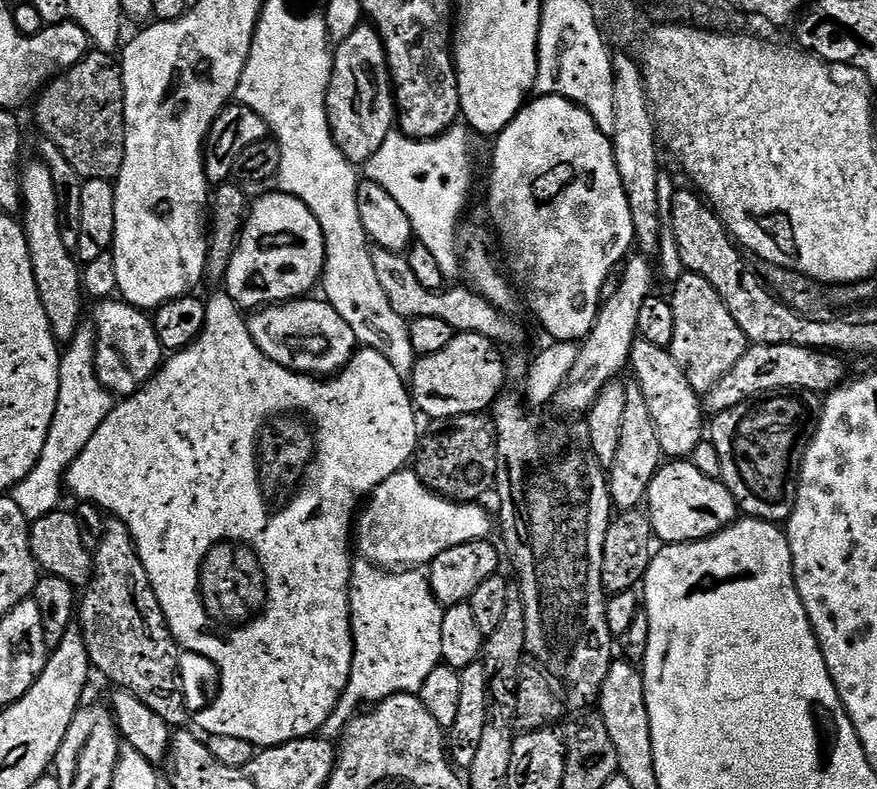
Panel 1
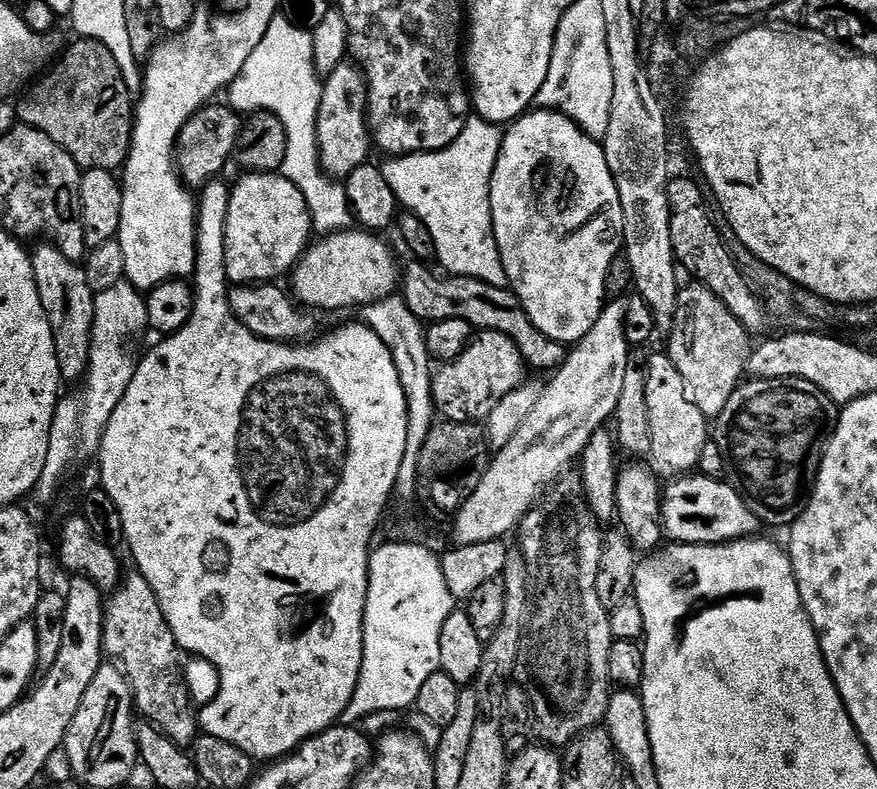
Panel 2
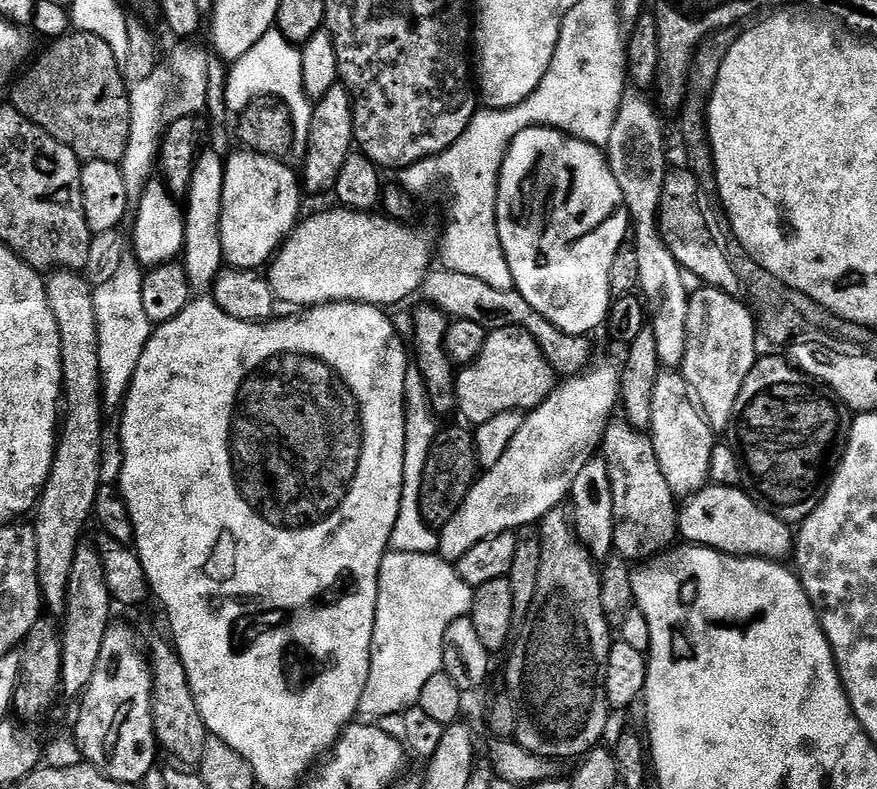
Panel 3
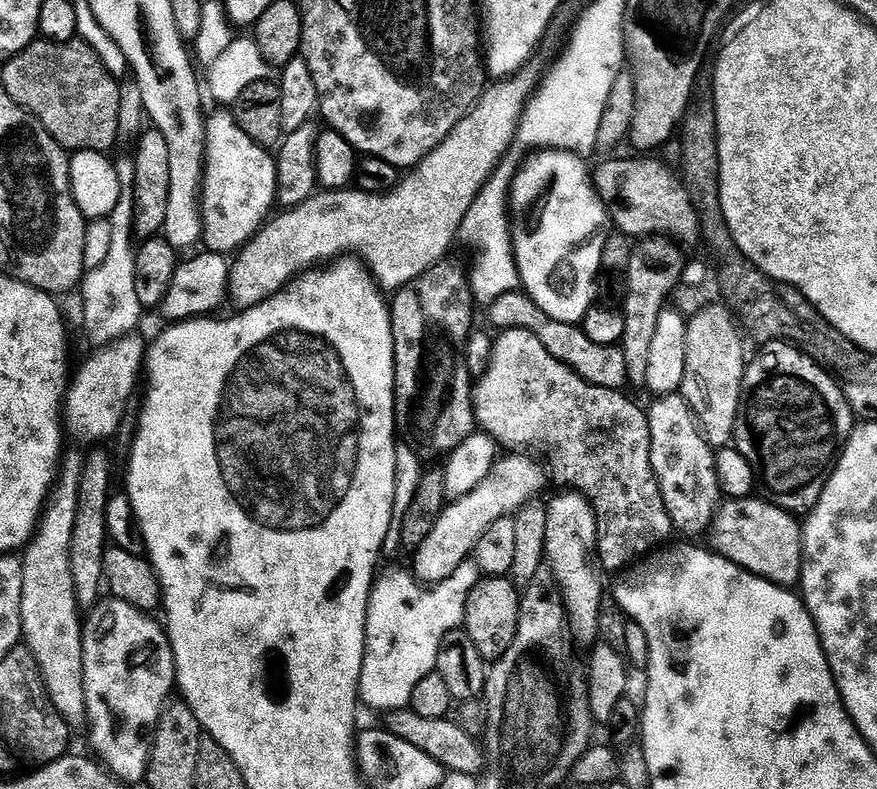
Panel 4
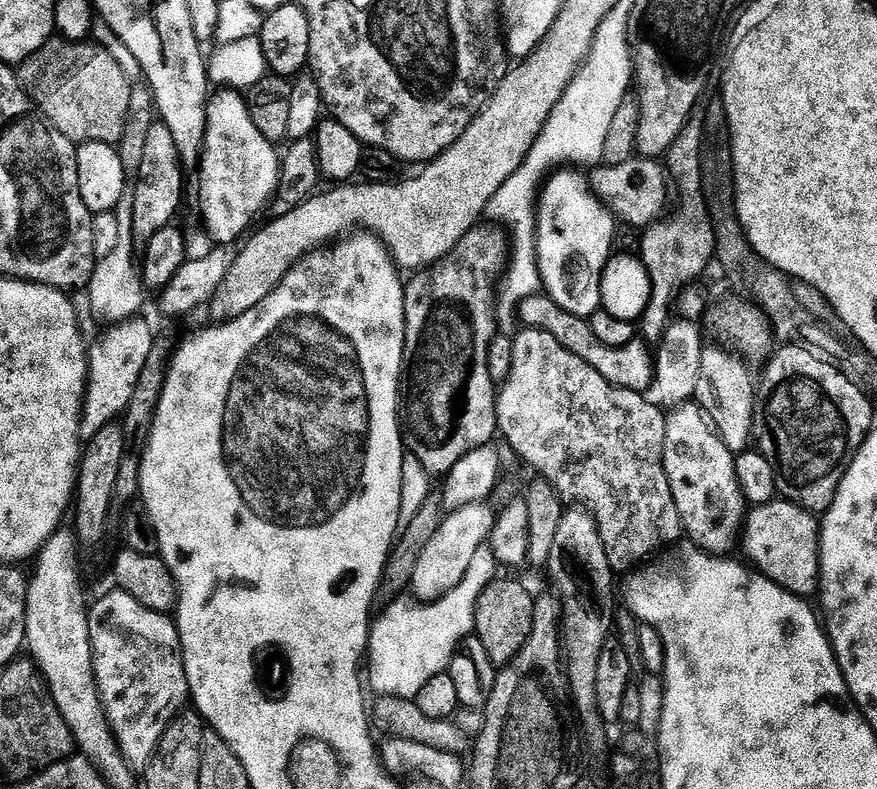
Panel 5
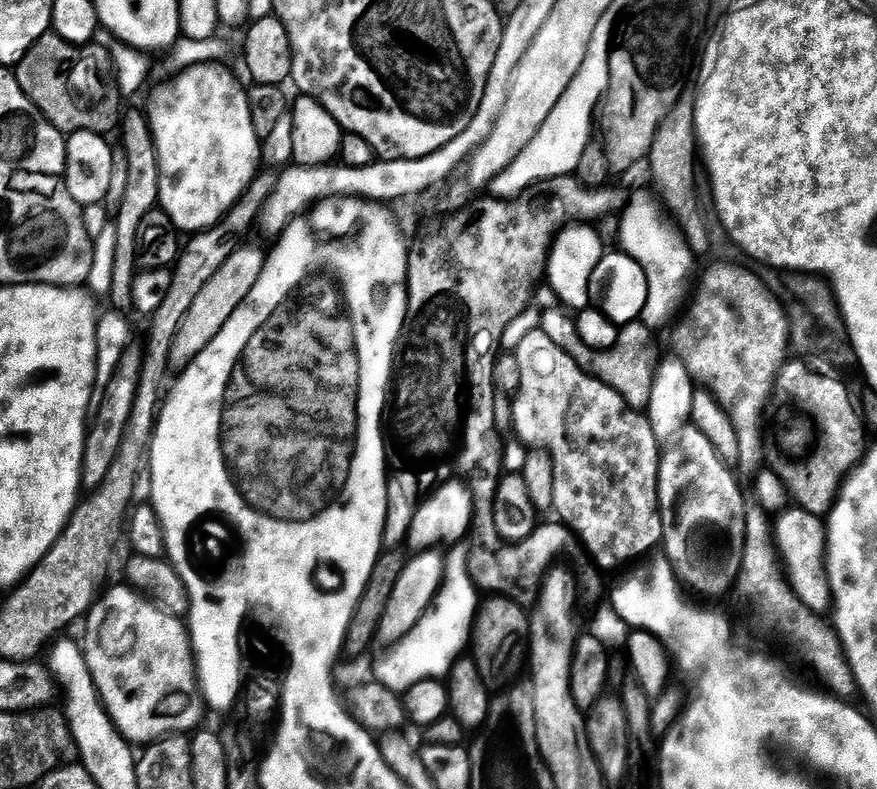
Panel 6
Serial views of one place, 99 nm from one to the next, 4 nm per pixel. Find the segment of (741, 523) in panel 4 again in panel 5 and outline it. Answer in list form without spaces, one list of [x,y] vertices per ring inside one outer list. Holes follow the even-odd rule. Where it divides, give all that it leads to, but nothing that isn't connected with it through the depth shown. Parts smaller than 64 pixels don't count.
[[[783,498],[772,500],[769,504],[753,507],[747,513],[742,529],[742,548],[748,551],[751,563],[768,579],[774,581],[779,588],[794,593],[801,598],[812,598],[820,587],[820,530],[822,524],[813,513],[792,504]]]

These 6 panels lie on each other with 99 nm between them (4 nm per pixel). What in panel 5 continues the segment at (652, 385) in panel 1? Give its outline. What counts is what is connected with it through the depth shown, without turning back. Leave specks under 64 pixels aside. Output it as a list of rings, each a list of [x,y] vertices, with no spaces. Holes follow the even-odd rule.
[[[689,402],[680,405],[667,417],[668,425],[666,426],[666,442],[664,443],[664,469],[666,470],[666,478],[670,482],[670,494],[674,494],[674,506],[678,506],[678,514],[680,515],[680,526],[685,537],[689,536],[691,543],[700,551],[708,553],[713,558],[724,558],[735,548],[738,548],[738,541],[742,536],[742,529],[746,519],[746,501],[742,490],[740,489],[740,483],[738,482],[738,474],[736,473],[736,456],[733,452],[725,446],[720,437],[716,435],[707,415],[702,411],[699,403]]]

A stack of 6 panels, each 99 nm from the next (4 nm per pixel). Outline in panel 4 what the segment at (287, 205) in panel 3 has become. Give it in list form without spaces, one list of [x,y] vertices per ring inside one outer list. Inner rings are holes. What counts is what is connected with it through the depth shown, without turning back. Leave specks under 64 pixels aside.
[[[235,115],[216,116],[213,120],[211,117],[207,121],[207,129],[206,192],[220,200],[220,208],[224,208],[224,216],[228,216],[228,220],[206,226],[206,244],[211,251],[236,254],[273,215],[272,207],[277,207],[278,193],[281,191],[281,173],[277,161],[272,161],[273,153],[255,144],[241,130]],[[228,200],[232,200],[232,204],[228,204]],[[248,208],[252,208],[252,212],[248,212]]]

